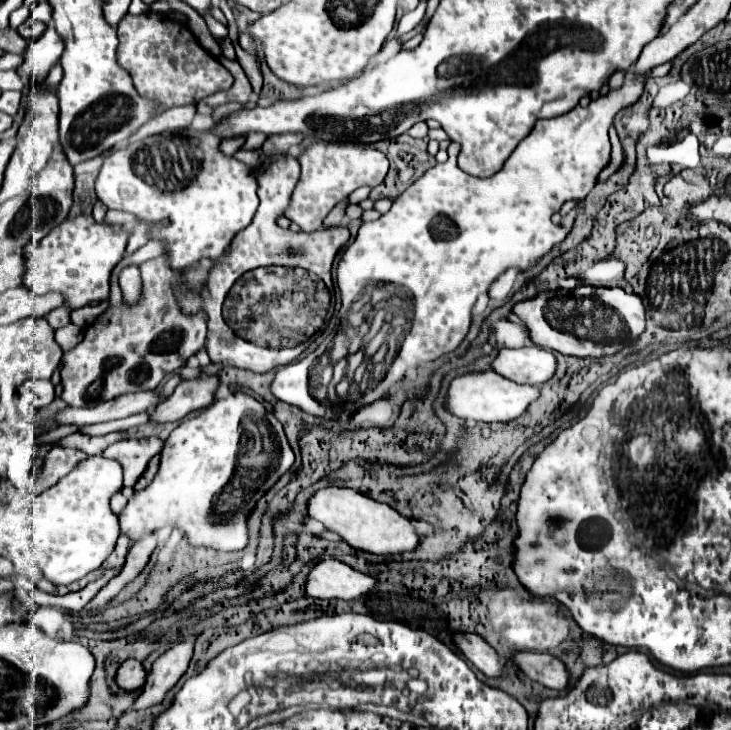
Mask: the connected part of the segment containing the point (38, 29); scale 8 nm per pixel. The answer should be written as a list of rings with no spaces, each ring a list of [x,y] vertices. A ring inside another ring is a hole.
[[[26,19],[20,27],[18,27],[18,33],[26,39],[26,41],[34,41],[34,39],[38,39],[42,33],[46,31],[46,23],[42,23],[42,21],[36,21],[36,19]]]

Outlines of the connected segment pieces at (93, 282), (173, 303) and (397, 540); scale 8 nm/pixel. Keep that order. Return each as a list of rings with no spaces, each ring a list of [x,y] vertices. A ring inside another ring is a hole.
[[[78,215],[66,219],[56,229],[52,229],[44,239],[30,243],[24,271],[24,287],[34,295],[62,293],[66,304],[44,316],[56,331],[70,323],[70,314],[93,301],[102,301],[110,293],[109,278],[114,265],[124,257],[128,235],[120,225],[110,225],[106,221],[98,223],[92,215]],[[110,269],[110,271],[108,271]]]
[[[156,257],[146,263],[142,263],[142,299],[136,305],[128,305],[124,299],[116,307],[108,307],[104,313],[96,317],[92,325],[88,325],[84,339],[64,355],[64,369],[62,375],[62,393],[60,399],[66,401],[72,407],[88,407],[98,405],[102,401],[114,399],[122,393],[138,393],[138,391],[150,391],[160,385],[160,381],[184,367],[186,359],[198,353],[206,345],[206,315],[198,311],[198,315],[182,315],[178,311],[178,299],[176,299],[173,288],[177,285],[192,291],[200,291],[208,277],[210,261],[200,262],[194,267],[186,267],[190,275],[182,275],[182,271],[174,271],[166,259]]]
[[[324,487],[316,491],[308,501],[308,517],[320,521],[326,529],[338,533],[354,549],[362,549],[376,555],[412,551],[420,539],[408,517],[400,515],[386,503],[378,503],[354,489],[346,487]]]

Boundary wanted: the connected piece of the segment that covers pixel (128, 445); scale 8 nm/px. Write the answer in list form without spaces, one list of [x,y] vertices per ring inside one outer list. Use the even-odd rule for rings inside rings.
[[[156,437],[128,439],[128,441],[124,439],[124,441],[116,441],[114,445],[110,445],[102,455],[106,455],[108,459],[118,459],[124,471],[124,487],[134,487],[134,483],[146,471],[148,461],[156,453],[160,453],[162,447],[164,447],[164,441]]]

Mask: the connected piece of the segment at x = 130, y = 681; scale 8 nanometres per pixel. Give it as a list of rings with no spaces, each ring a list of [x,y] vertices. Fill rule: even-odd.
[[[128,659],[124,661],[120,667],[118,667],[118,683],[124,691],[136,691],[144,685],[144,679],[146,679],[146,671],[142,667],[140,661],[134,661],[134,659]]]

